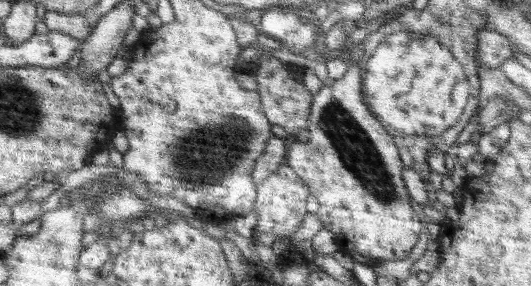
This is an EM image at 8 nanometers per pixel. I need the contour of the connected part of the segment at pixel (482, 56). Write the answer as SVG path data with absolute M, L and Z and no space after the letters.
M486 23L478 33L476 33L476 53L478 62L486 68L497 68L514 56L515 47L508 42L504 35L501 35L492 23Z

